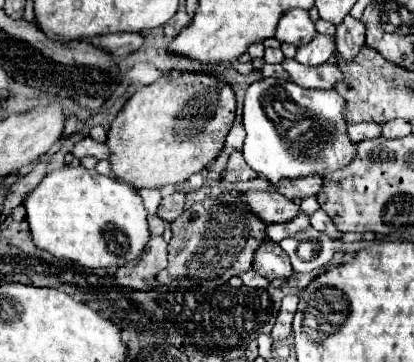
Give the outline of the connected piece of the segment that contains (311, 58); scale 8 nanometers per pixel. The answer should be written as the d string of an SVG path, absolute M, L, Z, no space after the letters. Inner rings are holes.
M316 35L316 39L308 45L298 47L296 53L296 61L300 61L302 65L322 65L326 63L330 57L334 55L334 39L330 35Z

